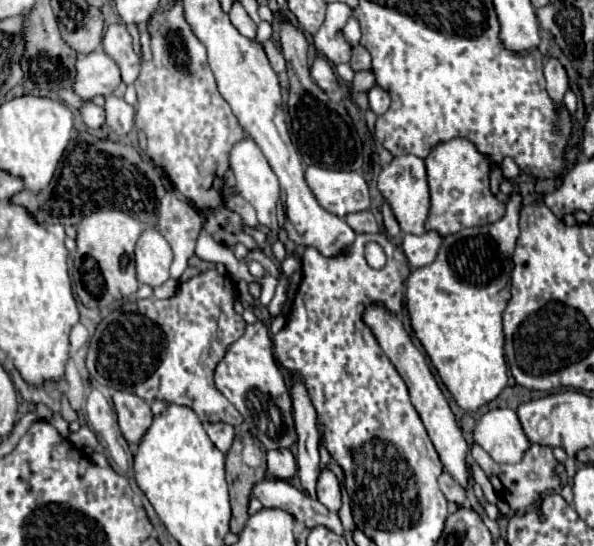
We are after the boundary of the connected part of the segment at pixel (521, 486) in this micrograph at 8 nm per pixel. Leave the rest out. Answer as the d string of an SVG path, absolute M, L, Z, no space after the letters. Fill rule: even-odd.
M478 444L472 446L470 454L472 454L474 462L486 472L486 476L490 478L494 490L498 490L498 496L500 496L502 500L506 500L508 506L510 506L514 512L524 512L524 510L528 510L530 506L534 506L544 494L548 494L548 492L552 492L552 490L560 490L560 480L558 480L556 474L554 474L556 458L554 458L550 446L530 444L528 452L522 456L522 460L520 460L516 466L494 462Z

